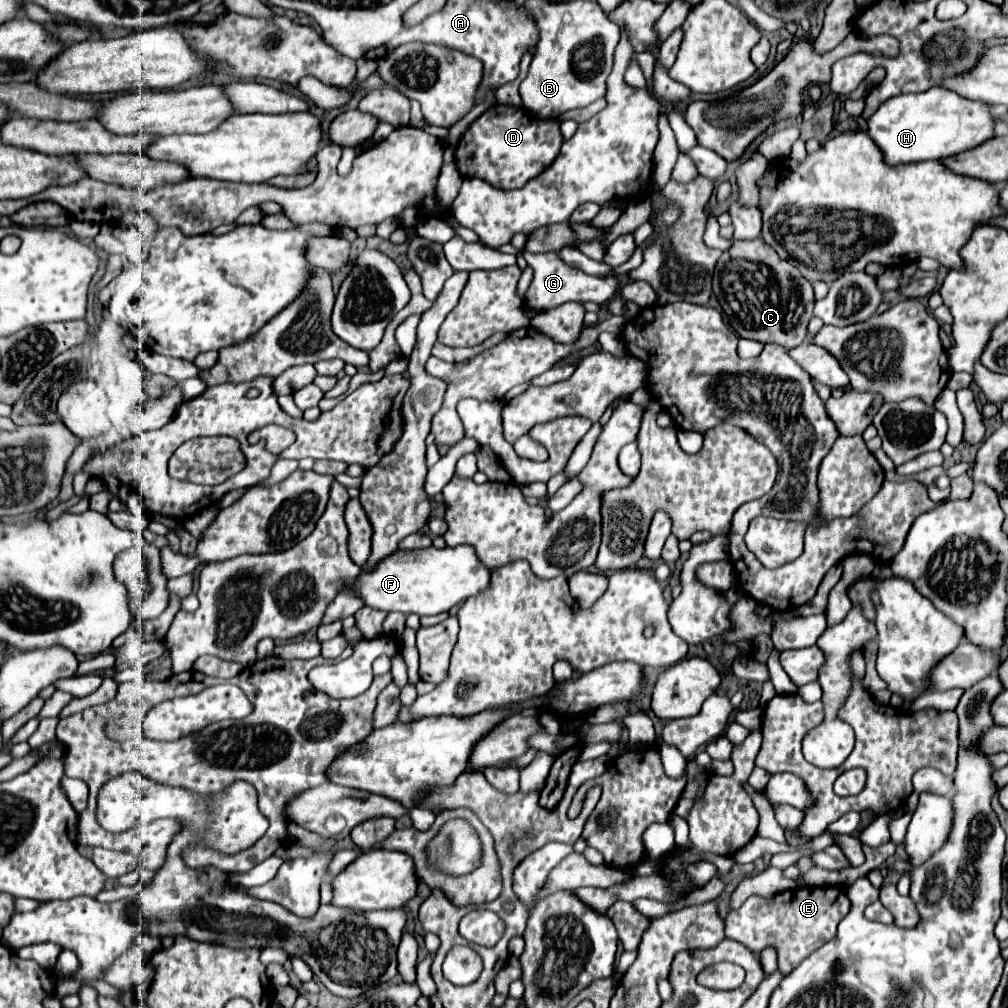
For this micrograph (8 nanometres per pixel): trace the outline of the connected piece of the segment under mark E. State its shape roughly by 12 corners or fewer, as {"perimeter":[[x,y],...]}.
{"perimeter":[[845,886],[751,896],[725,936],[777,950],[787,976],[833,940]]}

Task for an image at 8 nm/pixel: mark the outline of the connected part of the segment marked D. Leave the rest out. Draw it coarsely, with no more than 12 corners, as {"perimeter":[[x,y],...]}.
{"perimeter":[[493,104],[463,134],[463,178],[521,188],[563,144],[559,124]]}

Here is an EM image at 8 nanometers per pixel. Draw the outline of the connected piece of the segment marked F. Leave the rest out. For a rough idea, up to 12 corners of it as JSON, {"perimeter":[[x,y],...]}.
{"perimeter":[[473,548],[397,550],[345,578],[369,608],[449,612],[489,586]]}

